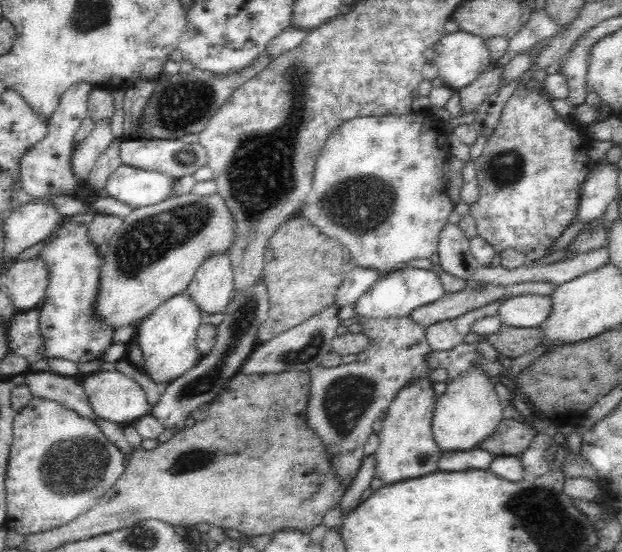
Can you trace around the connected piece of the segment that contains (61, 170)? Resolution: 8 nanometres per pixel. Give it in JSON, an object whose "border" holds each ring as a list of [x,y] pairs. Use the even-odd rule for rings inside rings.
{"border":[[[89,82],[71,86],[61,96],[59,106],[48,118],[47,136],[23,156],[21,170],[19,170],[20,184],[31,198],[41,200],[53,194],[73,197],[77,194],[77,188],[81,187],[81,182],[75,178],[72,169],[73,136],[81,126],[81,121],[88,116],[88,96],[93,87]]]}

